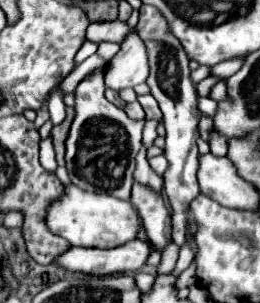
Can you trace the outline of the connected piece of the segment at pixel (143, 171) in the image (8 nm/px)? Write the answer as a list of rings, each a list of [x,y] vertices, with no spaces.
[[[143,146],[143,148],[141,148],[141,152],[137,154],[135,180],[139,180],[141,184],[151,186],[151,188],[155,188],[155,190],[161,190],[161,186],[163,186],[163,178],[161,178],[161,176],[157,176],[157,174],[151,170],[151,166],[149,166],[149,162],[147,162],[147,158],[145,158],[145,152],[147,152],[147,148]]]

